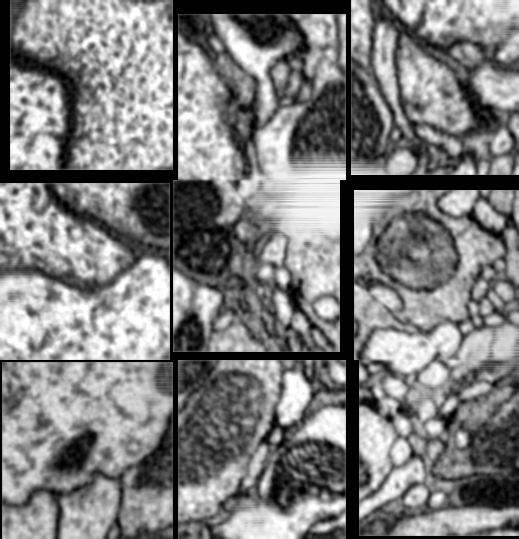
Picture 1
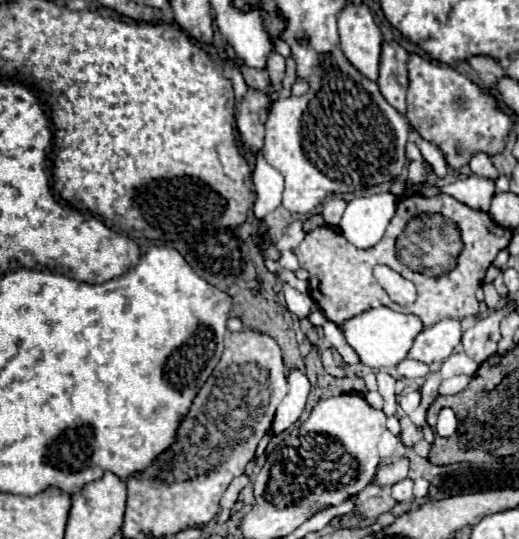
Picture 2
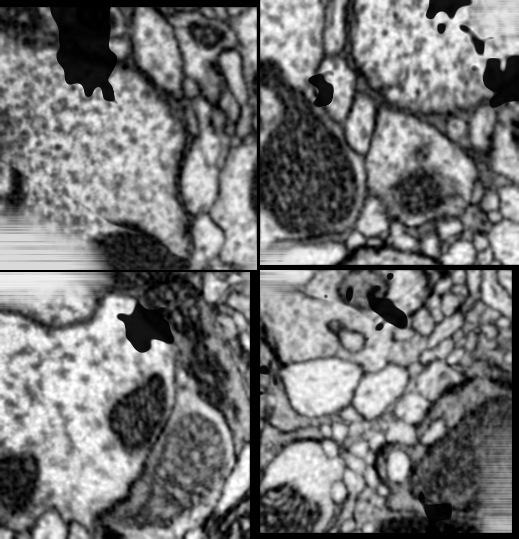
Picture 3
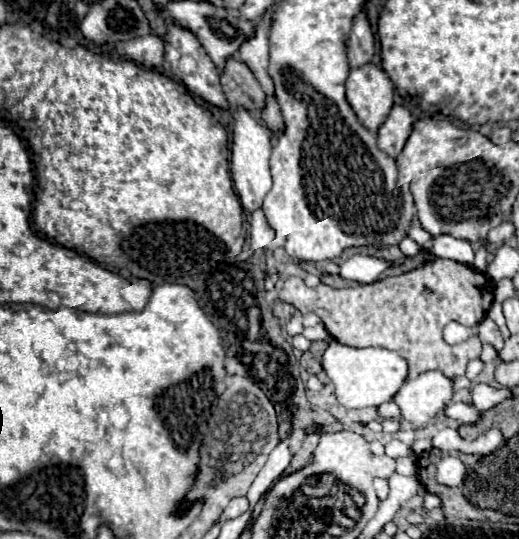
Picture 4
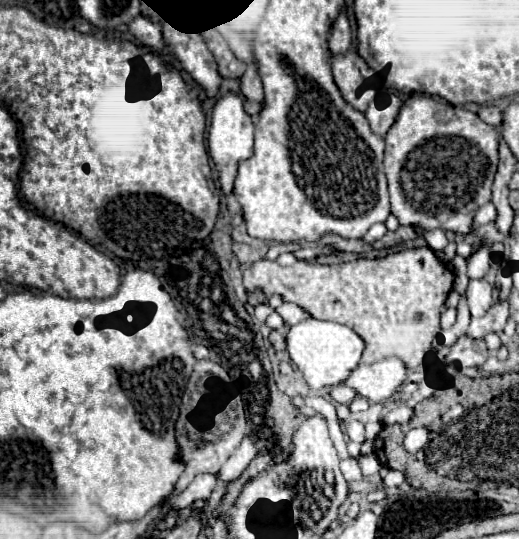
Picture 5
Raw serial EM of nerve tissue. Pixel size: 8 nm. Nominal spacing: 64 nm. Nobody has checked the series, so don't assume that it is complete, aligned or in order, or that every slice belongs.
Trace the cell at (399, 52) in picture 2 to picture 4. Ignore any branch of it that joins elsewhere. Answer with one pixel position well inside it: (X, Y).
(393, 137)

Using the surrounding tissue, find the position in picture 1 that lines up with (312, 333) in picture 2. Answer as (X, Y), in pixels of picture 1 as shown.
(297, 333)

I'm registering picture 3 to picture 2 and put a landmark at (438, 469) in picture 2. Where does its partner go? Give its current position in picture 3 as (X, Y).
(388, 517)

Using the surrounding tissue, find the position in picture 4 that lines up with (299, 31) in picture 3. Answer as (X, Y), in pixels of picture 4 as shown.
(320, 35)

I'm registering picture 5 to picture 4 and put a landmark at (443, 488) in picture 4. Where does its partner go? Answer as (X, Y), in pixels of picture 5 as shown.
(402, 460)

